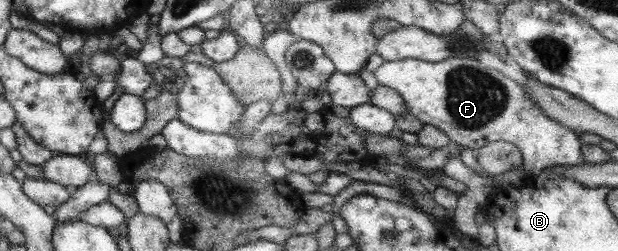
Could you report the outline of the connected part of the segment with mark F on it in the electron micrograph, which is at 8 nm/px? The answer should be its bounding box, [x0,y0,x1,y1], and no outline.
[373,59,584,178]

